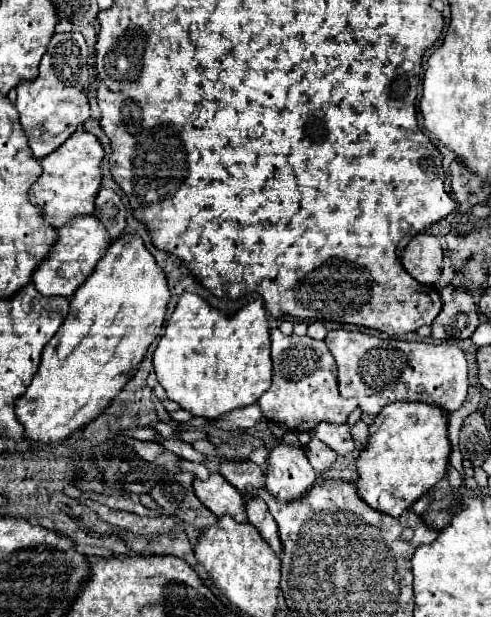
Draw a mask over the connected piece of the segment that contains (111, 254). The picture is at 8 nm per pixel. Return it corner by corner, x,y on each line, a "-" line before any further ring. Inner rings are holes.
136,232
122,234
122,240
110,244
106,256
98,262
98,268
88,276
86,284
70,298
70,312
66,320
46,344
42,362
34,380
24,396
16,400
16,416
26,428
26,436
42,444
58,444
66,440
76,428
86,426
110,404
110,400
122,390
122,386
134,376
136,366
142,362
148,346
162,336
166,306
170,302
170,290
162,266
154,260
146,248
142,236

